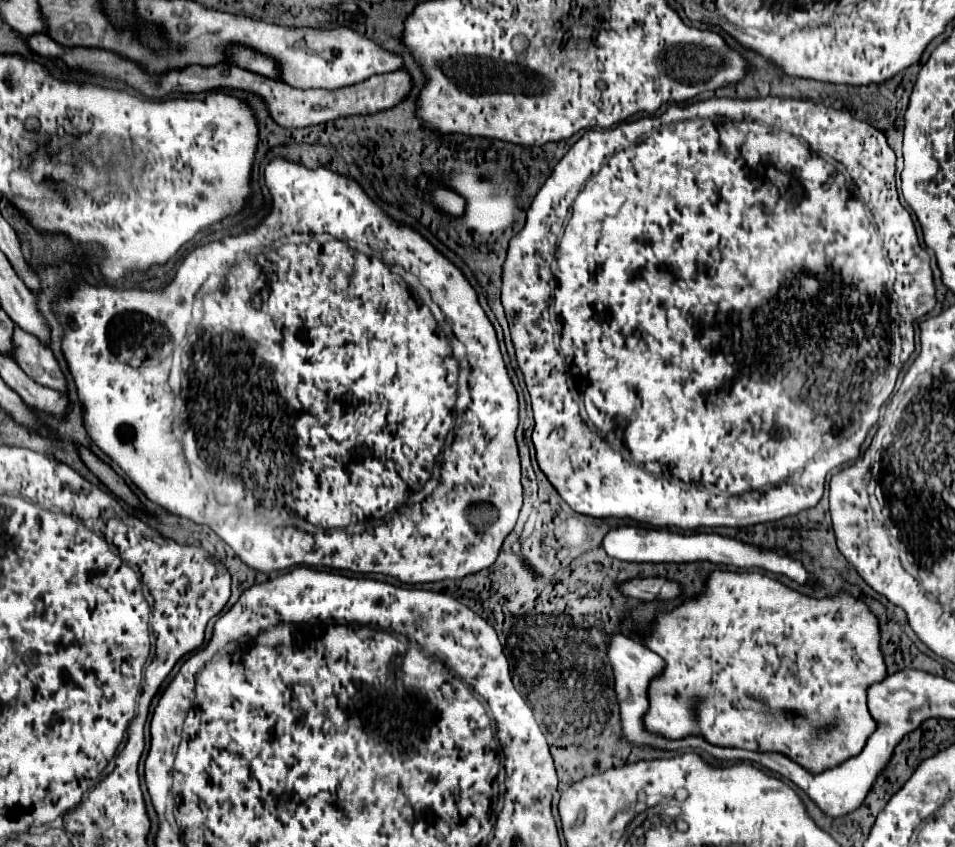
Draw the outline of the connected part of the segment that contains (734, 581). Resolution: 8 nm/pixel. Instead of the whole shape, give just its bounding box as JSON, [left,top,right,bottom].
[636,571,887,773]

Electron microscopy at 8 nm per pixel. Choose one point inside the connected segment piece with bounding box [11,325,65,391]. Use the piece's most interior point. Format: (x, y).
(37, 360)

